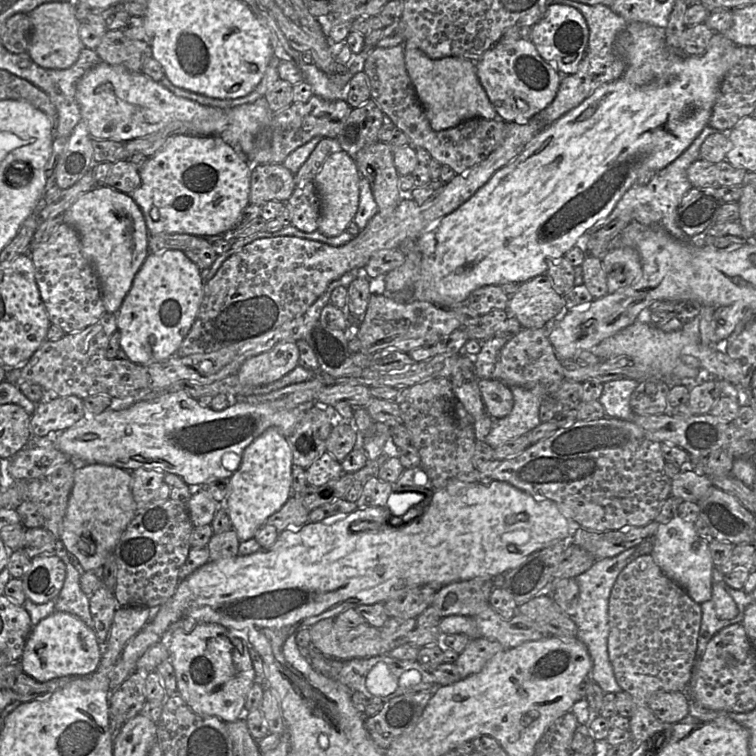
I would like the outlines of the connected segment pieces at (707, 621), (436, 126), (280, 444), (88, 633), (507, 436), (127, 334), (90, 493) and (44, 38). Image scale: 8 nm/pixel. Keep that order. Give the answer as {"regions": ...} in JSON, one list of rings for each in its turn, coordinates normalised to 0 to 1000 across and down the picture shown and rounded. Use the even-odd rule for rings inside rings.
{"regions":[[[[943,751],[942,790],[926,799],[929,816],[917,885],[926,876],[942,843],[962,828],[980,824],[985,806],[996,795],[983,779],[963,775],[958,762],[952,754]]],[[[546,58],[532,60],[540,99],[573,172],[594,171],[626,156],[657,157],[657,148],[631,102],[627,81],[610,75],[573,78]]],[[[364,565],[352,567],[323,594],[316,618],[303,632],[303,649],[296,664],[317,717],[335,712],[352,687],[386,655],[386,618],[381,581]]],[[[71,808],[44,829],[25,876],[36,893],[50,902],[61,902],[86,894],[118,894],[128,886],[134,869],[135,852],[131,852],[123,831],[99,813]]],[[[718,509],[704,513],[677,511],[675,516],[680,526],[676,545],[665,553],[652,556],[648,573],[640,582],[653,594],[680,579],[696,575],[716,560],[713,540],[725,524],[724,513]]],[[[241,332],[197,335],[177,365],[159,409],[148,414],[153,418],[155,437],[159,440],[159,460],[167,467],[168,475],[179,481],[196,484],[230,471],[259,422],[269,381],[265,356]]],[[[103,612],[79,714],[111,755],[136,750],[161,705],[183,677],[173,649],[173,624],[152,616]]],[[[69,1],[48,9],[38,19],[41,29],[37,73],[60,91],[89,91],[106,73],[111,60],[106,52],[106,28],[99,21],[97,1]]]]}

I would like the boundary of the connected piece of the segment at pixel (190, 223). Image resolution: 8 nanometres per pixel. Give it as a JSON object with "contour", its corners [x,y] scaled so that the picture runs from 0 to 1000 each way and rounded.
{"contour":[[[235,177],[221,184],[218,192],[184,226],[185,245],[173,257],[175,263],[184,272],[197,310],[251,310],[262,313],[295,310],[310,302],[312,292],[323,275],[331,269],[331,241],[333,217],[321,212],[311,198],[290,180]]]}

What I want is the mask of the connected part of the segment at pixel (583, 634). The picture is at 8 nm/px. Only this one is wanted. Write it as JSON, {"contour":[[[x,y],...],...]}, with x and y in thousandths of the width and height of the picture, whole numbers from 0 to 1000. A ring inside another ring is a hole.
{"contour":[[[852,716],[812,737],[788,741],[778,754],[759,765],[766,776],[763,807],[759,815],[757,815],[763,828],[763,845],[774,852],[783,874],[780,898],[791,905],[800,917],[823,914],[813,898],[804,866],[804,799],[807,784],[819,758],[833,743],[845,735],[861,733],[862,728],[864,718]]]}

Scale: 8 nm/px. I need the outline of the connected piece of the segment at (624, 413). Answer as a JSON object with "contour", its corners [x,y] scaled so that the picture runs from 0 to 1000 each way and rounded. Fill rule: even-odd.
{"contour":[[[839,501],[800,505],[791,529],[798,536],[802,550],[835,557],[840,548],[833,537],[833,526],[844,508]]]}

